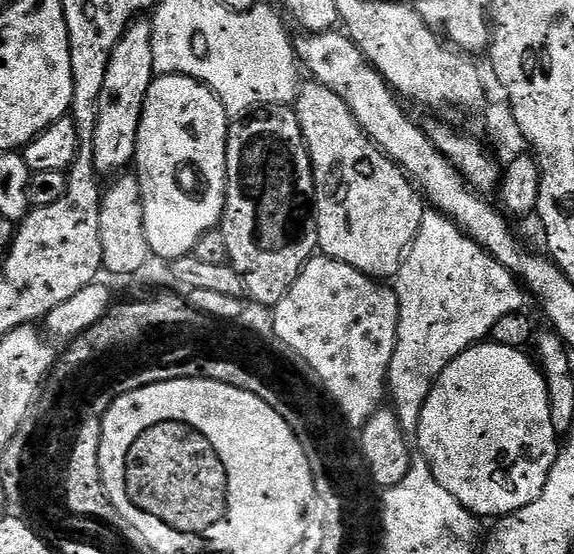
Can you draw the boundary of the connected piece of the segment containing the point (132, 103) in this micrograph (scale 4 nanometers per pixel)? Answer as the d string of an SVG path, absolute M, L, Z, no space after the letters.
M140 17L128 26L118 45L114 45L110 65L106 65L106 82L102 85L102 97L98 99L98 121L92 142L94 165L101 176L115 176L125 170L123 167L127 163L129 166L135 160L138 125L142 121L146 93L156 76L152 24L147 18Z

